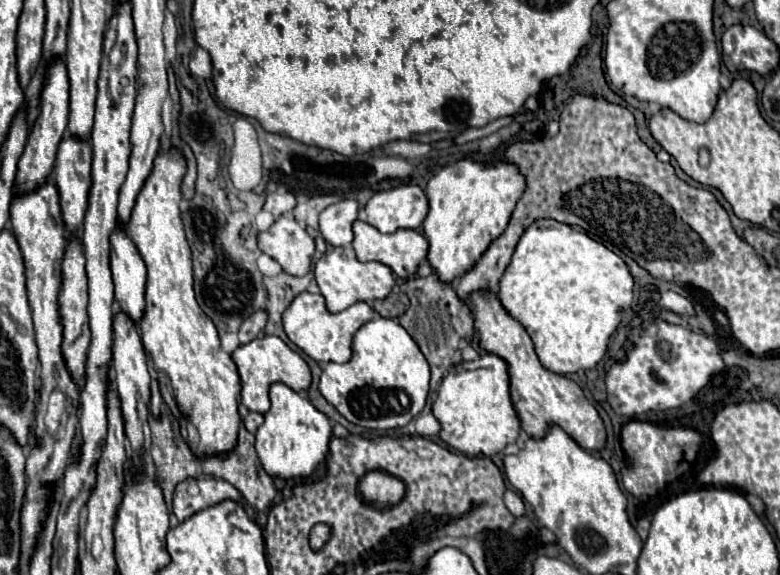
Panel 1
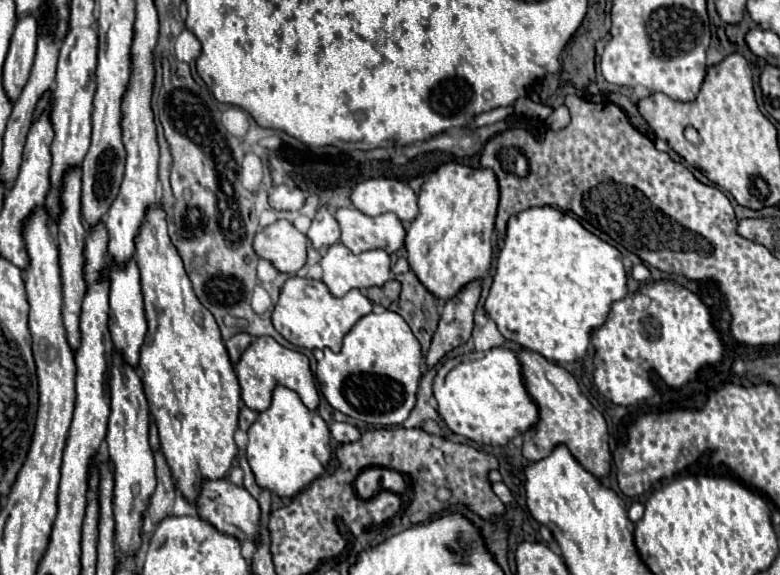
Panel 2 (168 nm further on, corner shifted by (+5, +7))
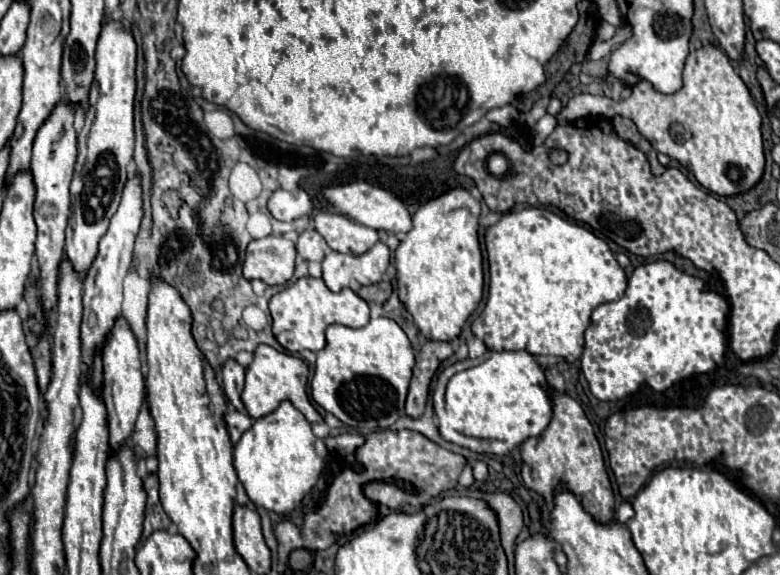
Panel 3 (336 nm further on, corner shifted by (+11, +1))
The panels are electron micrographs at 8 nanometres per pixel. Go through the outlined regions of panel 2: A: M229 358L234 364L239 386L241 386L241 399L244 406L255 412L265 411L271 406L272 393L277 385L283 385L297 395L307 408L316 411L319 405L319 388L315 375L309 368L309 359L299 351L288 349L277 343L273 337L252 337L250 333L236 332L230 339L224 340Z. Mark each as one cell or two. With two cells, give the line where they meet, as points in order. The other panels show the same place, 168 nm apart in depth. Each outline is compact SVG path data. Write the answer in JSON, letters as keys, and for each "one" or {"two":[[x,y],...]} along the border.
{"A":{"two":[[254,337],[243,350],[234,363]]}}

